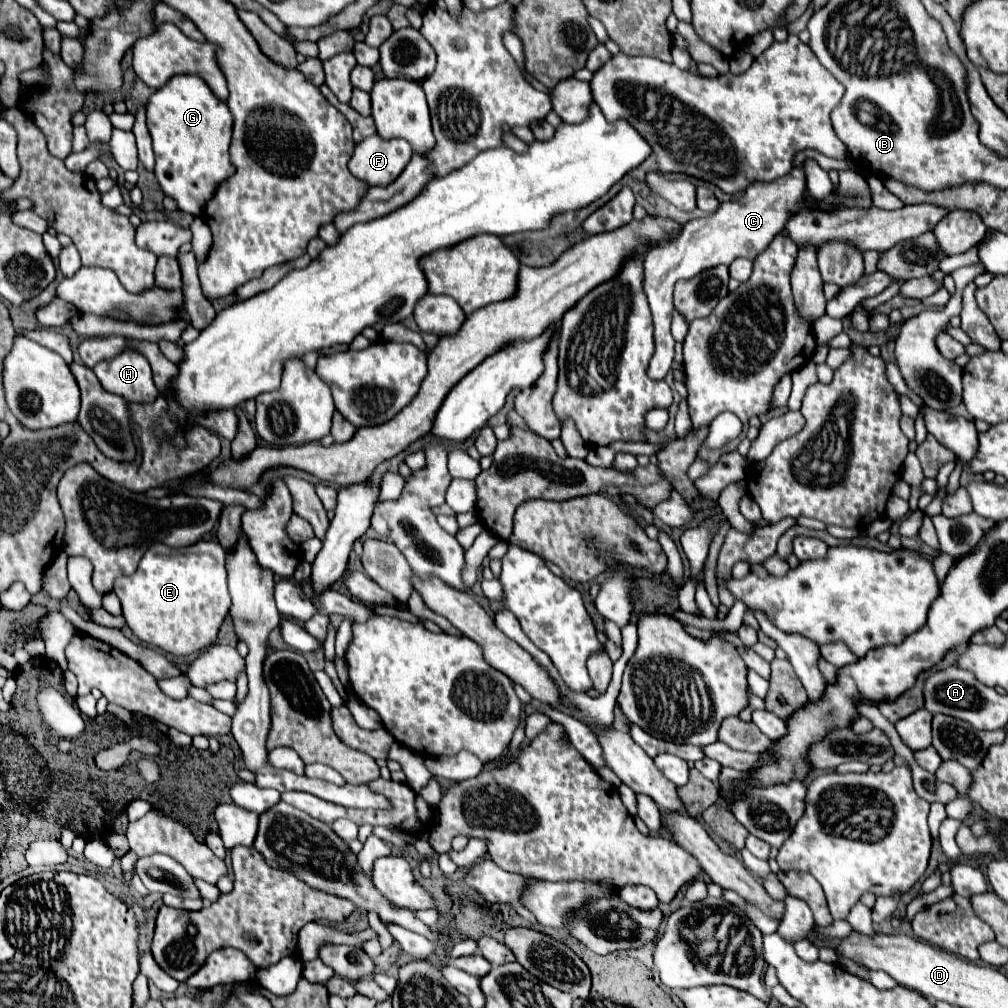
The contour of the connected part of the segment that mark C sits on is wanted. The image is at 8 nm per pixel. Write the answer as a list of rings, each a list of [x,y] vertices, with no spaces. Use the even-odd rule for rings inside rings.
[[[804,166],[792,168],[786,176],[776,178],[768,184],[752,184],[746,188],[742,198],[724,202],[718,212],[690,220],[680,236],[662,248],[652,248],[646,252],[644,260],[644,292],[648,296],[648,304],[654,318],[654,342],[656,352],[648,364],[648,376],[654,380],[662,380],[672,368],[674,358],[674,338],[670,334],[672,320],[672,292],[678,280],[688,280],[696,276],[696,272],[712,268],[716,264],[732,264],[732,260],[744,256],[754,260],[772,238],[784,228],[784,224],[798,212],[800,204],[806,198],[806,172]]]

